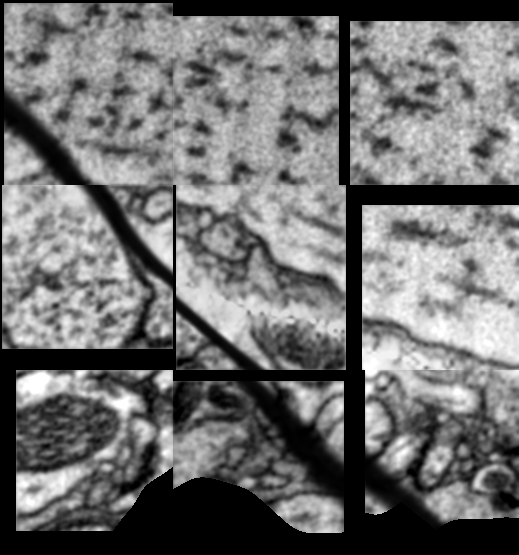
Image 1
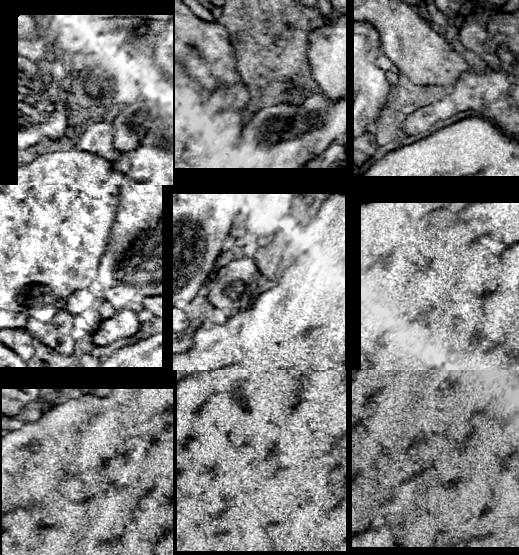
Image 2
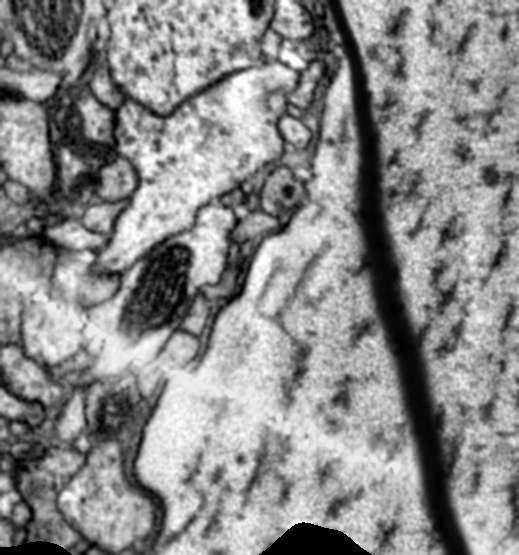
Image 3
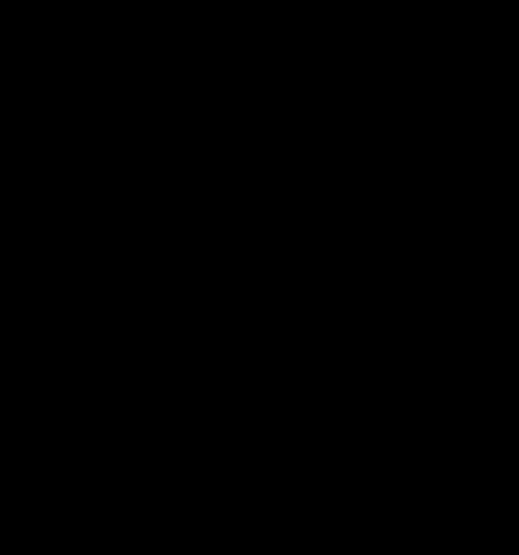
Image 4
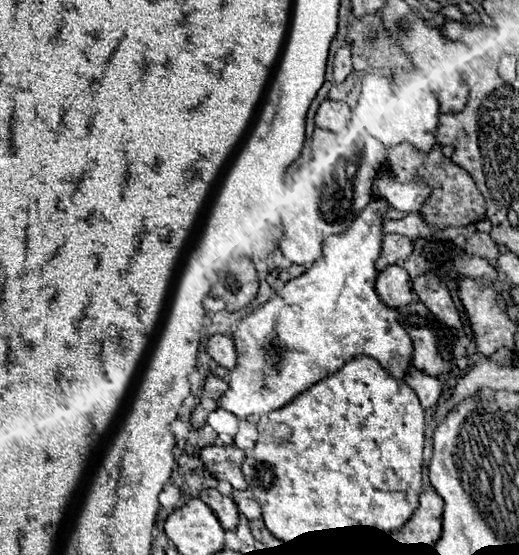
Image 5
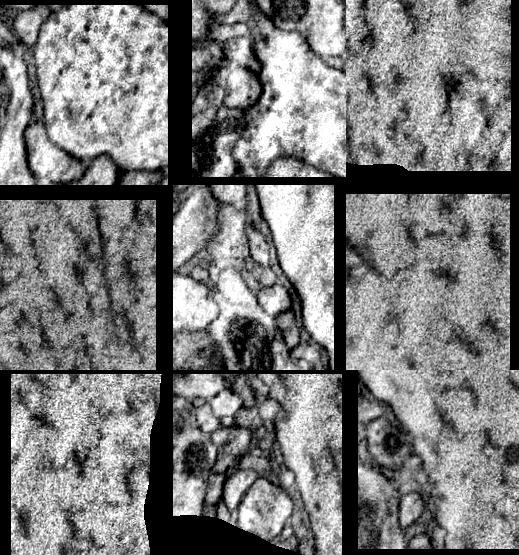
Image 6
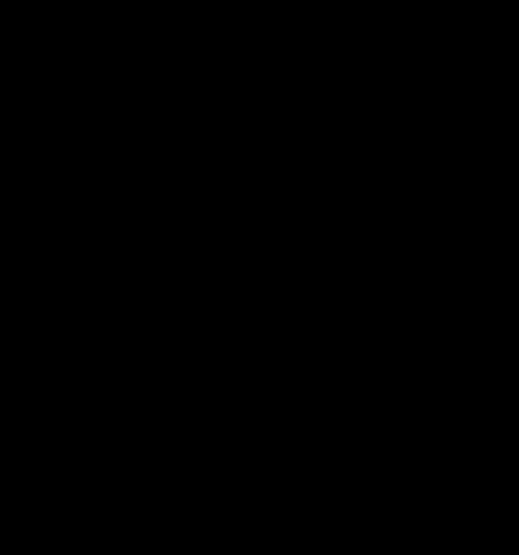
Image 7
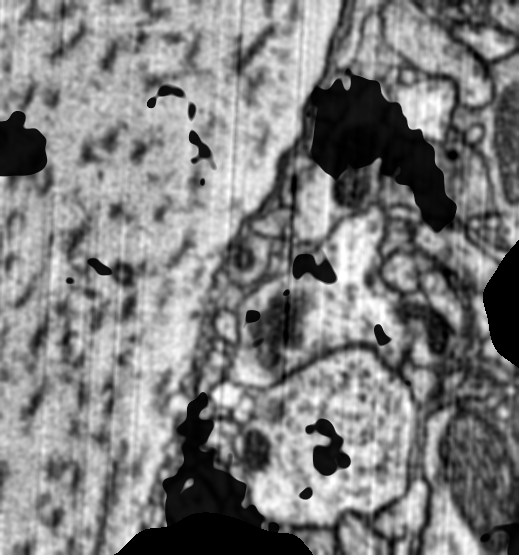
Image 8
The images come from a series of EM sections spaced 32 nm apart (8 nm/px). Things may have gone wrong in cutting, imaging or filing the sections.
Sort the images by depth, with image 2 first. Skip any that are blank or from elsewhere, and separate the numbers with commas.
2, 8, 6, 5, 3, 1

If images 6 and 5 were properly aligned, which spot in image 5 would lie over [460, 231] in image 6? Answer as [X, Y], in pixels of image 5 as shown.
[171, 69]

